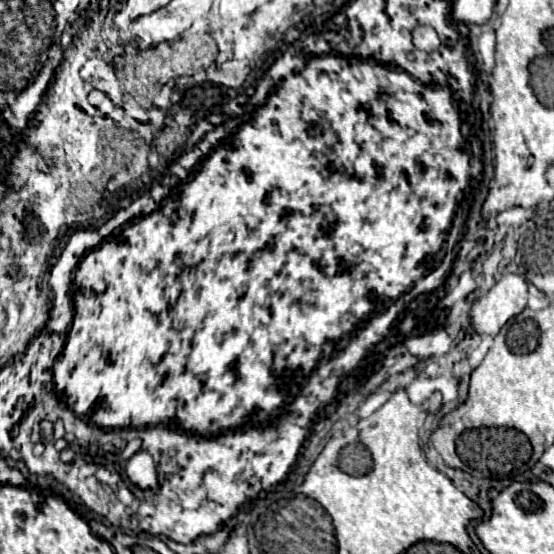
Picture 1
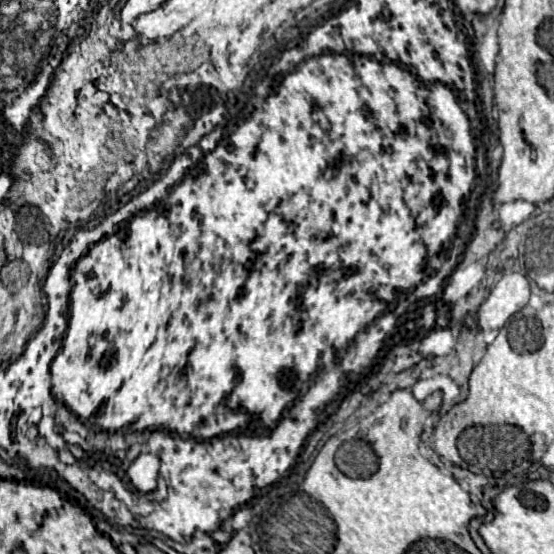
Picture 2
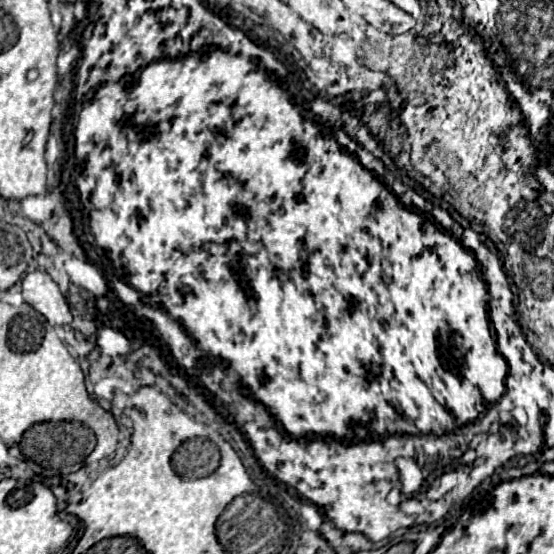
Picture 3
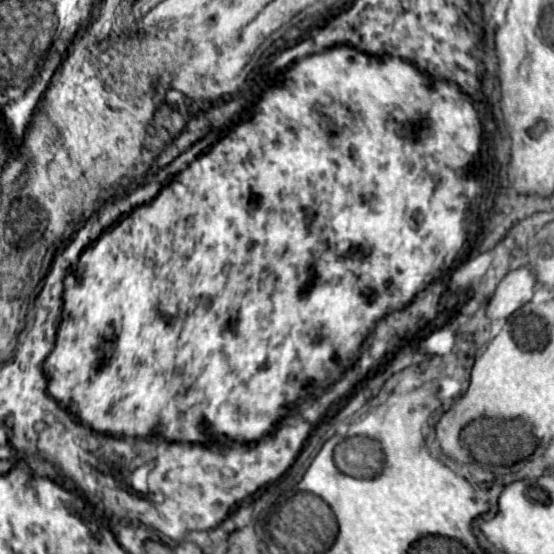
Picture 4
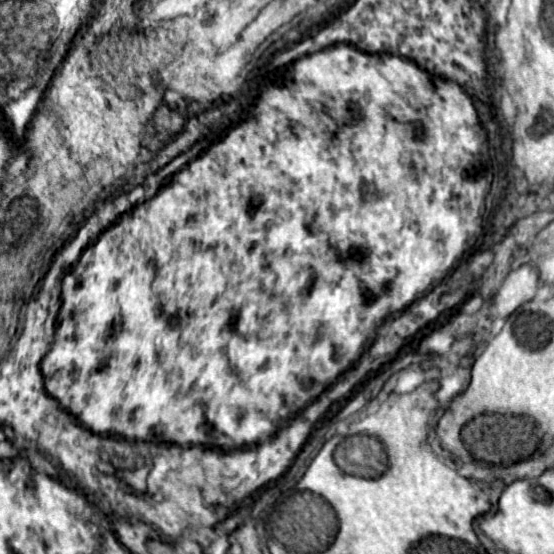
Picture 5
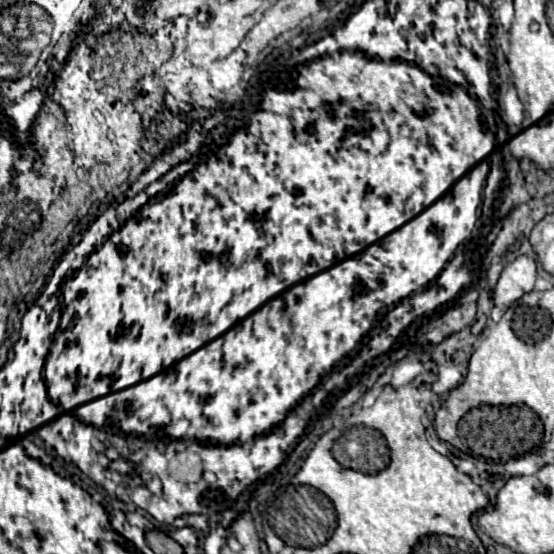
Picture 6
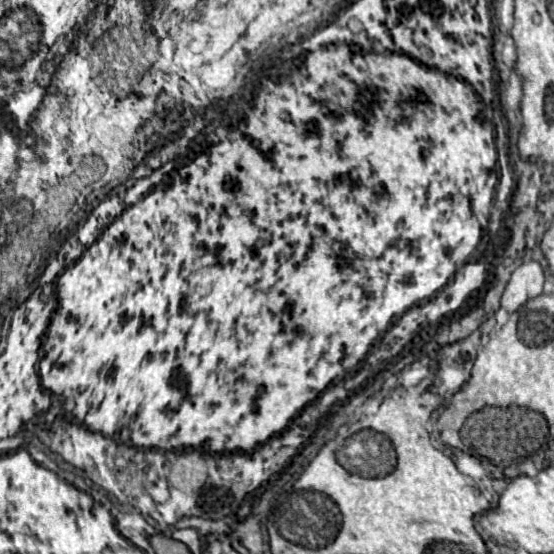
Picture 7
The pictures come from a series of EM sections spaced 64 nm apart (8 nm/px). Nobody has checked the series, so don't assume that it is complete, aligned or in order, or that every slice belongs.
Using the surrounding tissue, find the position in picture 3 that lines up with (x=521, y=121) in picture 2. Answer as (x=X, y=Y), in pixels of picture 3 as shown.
(x=32, y=121)

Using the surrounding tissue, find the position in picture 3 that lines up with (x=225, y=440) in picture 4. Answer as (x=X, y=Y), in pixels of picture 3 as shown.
(x=328, y=440)

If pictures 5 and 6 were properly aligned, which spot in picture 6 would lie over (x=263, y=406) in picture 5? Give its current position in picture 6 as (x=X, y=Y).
(x=258, y=398)

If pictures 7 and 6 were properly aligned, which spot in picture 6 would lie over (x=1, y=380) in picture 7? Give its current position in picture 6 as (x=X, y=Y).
(x=5, y=387)

